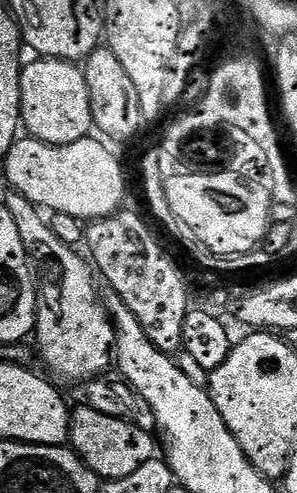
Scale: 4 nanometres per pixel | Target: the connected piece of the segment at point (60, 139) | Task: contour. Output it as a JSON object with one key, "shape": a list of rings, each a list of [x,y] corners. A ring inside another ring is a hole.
{"shape":[[[34,59],[22,70],[22,120],[31,138],[49,145],[67,145],[91,136],[95,128],[89,87],[83,70],[73,61]]]}

